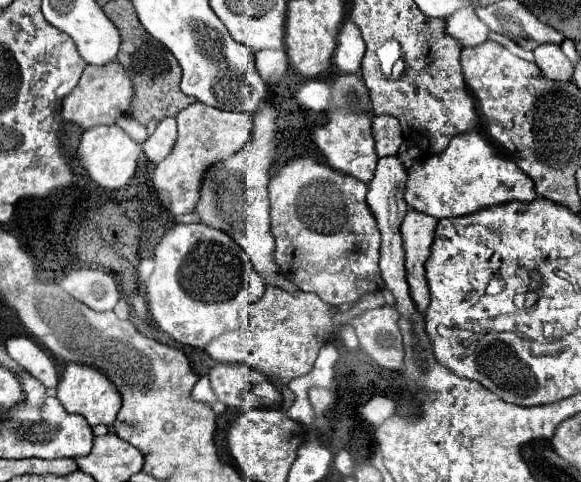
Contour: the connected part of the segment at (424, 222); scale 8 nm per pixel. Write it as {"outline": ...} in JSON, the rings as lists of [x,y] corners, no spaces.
{"outline":[[[410,208],[400,226],[406,250],[406,278],[410,284],[410,294],[422,314],[426,312],[426,304],[430,302],[424,278],[424,262],[430,256],[436,224],[438,224],[436,218]]]}

